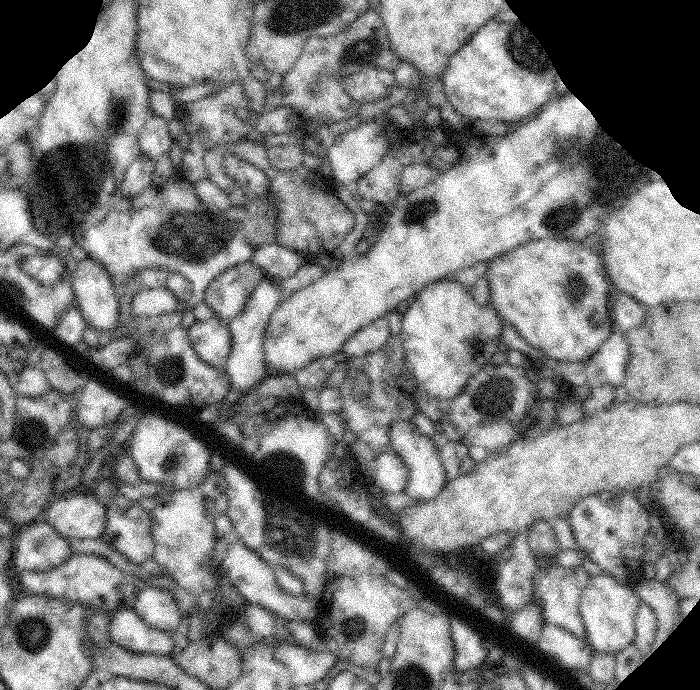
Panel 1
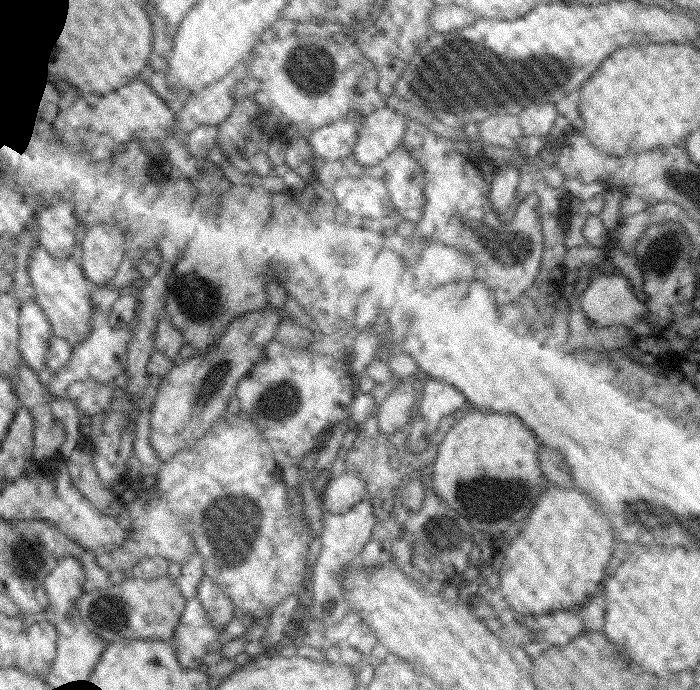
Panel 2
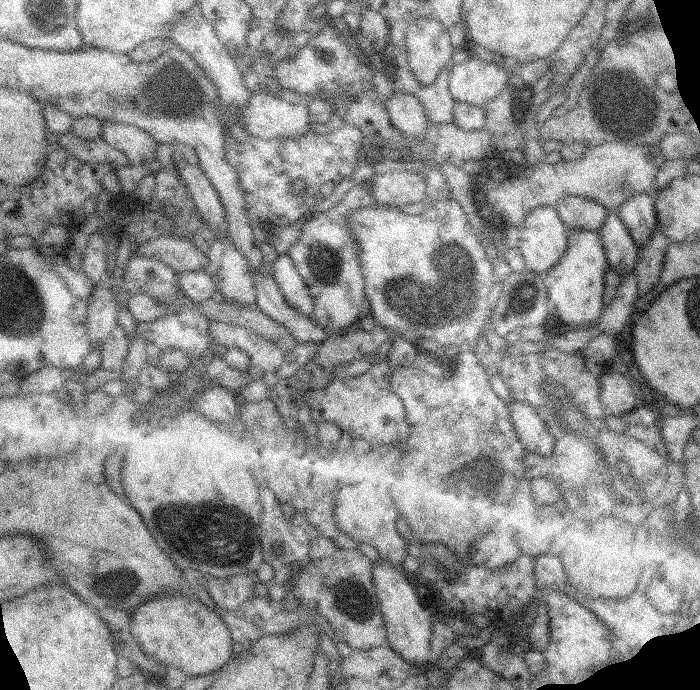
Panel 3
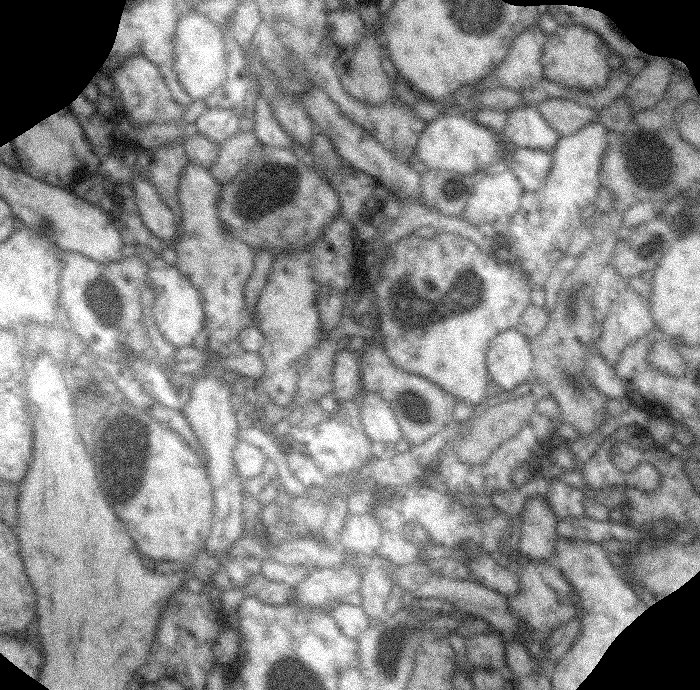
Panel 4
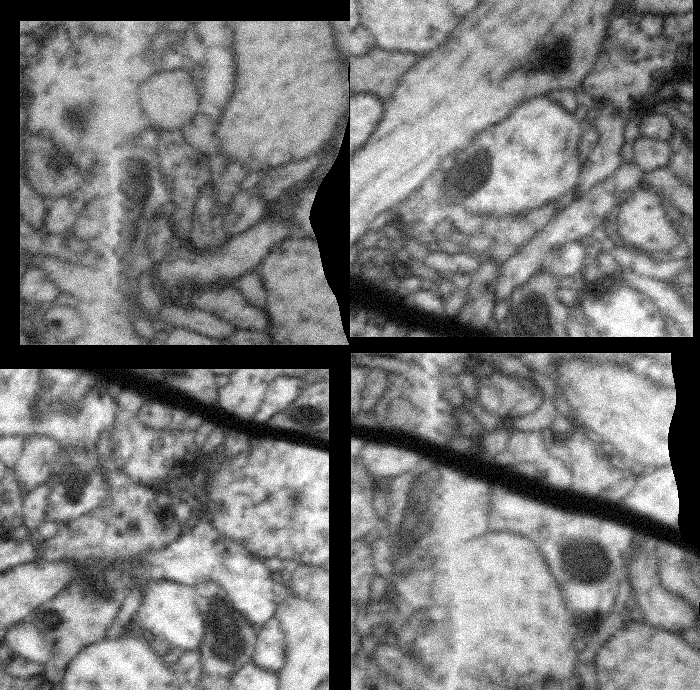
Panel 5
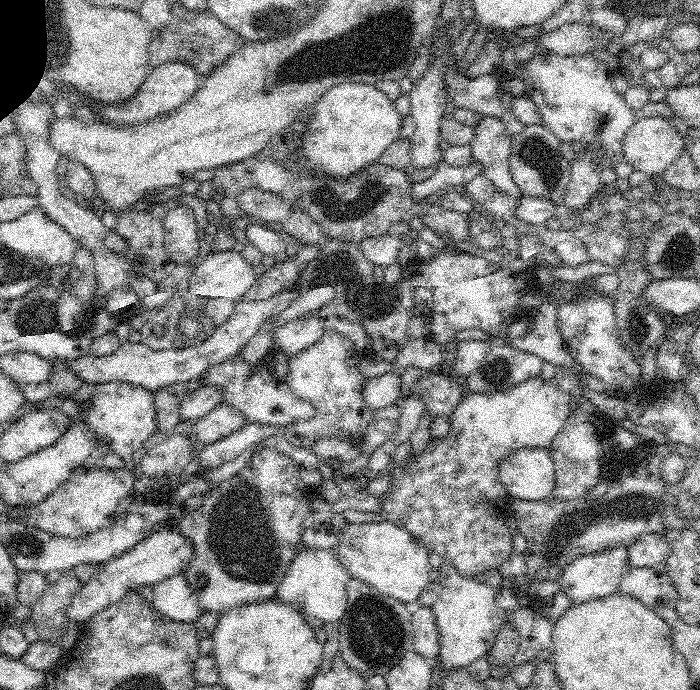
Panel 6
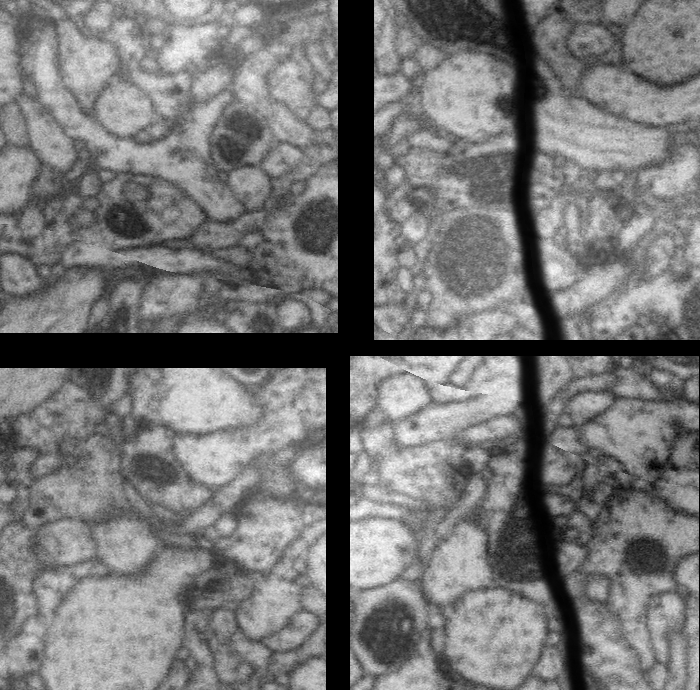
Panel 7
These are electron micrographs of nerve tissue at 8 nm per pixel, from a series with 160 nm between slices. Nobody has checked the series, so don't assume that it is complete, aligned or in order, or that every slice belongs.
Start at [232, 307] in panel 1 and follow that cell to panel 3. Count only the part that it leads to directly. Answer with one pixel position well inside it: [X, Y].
[178, 255]

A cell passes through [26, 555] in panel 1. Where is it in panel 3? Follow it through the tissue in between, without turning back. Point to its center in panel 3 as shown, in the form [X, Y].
[578, 213]

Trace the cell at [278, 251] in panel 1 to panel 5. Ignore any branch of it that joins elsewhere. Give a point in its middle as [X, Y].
[627, 325]

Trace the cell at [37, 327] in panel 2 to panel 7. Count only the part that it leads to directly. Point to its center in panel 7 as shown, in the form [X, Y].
[311, 683]

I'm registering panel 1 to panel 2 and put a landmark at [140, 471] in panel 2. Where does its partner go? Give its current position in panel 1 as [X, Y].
[303, 594]

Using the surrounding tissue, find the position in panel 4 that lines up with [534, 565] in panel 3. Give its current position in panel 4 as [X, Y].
[184, 130]

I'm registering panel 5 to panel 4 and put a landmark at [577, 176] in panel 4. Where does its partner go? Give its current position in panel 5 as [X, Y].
[307, 672]

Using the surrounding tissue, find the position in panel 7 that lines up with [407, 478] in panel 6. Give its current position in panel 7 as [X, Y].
[354, 468]

